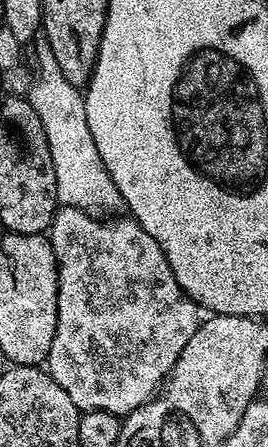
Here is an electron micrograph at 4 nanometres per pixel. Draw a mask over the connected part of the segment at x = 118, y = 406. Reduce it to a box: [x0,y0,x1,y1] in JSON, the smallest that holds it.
[47,206,199,417]

